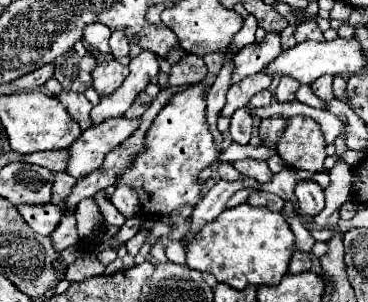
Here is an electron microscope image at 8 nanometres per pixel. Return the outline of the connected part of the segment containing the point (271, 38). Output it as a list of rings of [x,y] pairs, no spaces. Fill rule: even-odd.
[[[275,31],[267,33],[261,43],[255,41],[249,47],[241,49],[233,59],[235,67],[237,67],[233,73],[233,83],[239,83],[249,75],[261,73],[261,69],[265,65],[269,65],[281,51],[283,51],[281,49],[281,33],[275,33]]]

